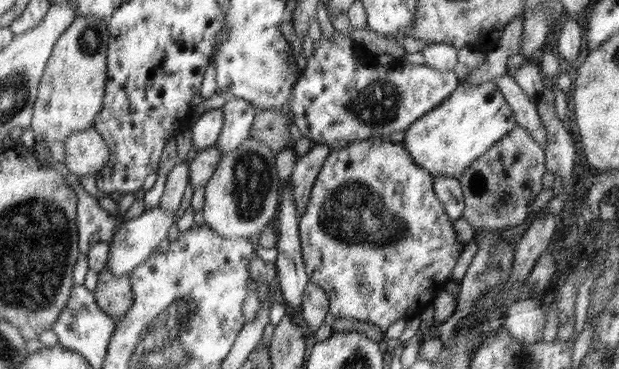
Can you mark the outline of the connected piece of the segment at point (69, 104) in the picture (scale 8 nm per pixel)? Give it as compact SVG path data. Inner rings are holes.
M77 16L71 27L58 40L51 54L49 65L42 75L41 85L38 87L37 101L34 103L34 117L30 127L35 137L42 136L42 141L67 141L71 134L77 131L91 129L93 120L101 111L105 84L107 83L106 53L109 40L108 22L95 16Z

